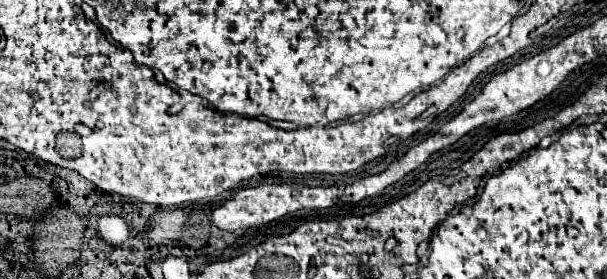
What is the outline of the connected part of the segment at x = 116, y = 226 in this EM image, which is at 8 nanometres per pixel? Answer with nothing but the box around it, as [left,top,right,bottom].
[95,216,131,246]

